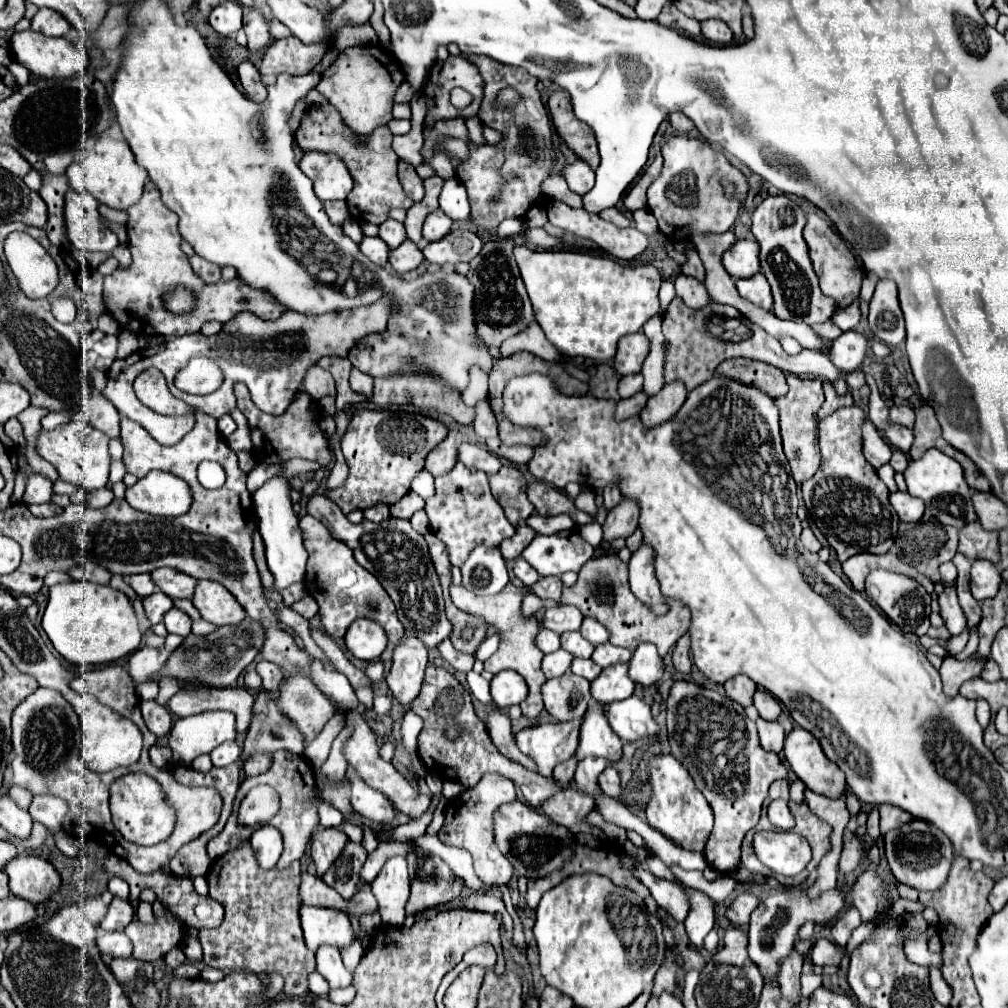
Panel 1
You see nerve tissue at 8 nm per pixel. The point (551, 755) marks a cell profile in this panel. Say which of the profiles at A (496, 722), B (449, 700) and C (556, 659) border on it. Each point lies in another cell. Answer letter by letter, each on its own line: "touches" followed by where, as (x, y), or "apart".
A: touches (525, 754)
B: touches (544, 775)
C: apart

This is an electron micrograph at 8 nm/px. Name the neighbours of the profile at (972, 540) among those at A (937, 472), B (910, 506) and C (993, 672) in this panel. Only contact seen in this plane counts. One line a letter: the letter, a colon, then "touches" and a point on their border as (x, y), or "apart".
A: touches (967, 523)
B: apart
C: apart

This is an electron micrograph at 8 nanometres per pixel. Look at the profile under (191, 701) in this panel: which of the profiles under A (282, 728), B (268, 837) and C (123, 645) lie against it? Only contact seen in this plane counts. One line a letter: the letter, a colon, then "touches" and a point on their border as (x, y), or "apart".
A: touches (252, 714)
B: apart
C: apart

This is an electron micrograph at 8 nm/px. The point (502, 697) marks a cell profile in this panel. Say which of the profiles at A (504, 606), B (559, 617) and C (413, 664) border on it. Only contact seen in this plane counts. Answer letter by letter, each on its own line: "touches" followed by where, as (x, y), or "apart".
A: touches (521, 676)
B: apart
C: apart

